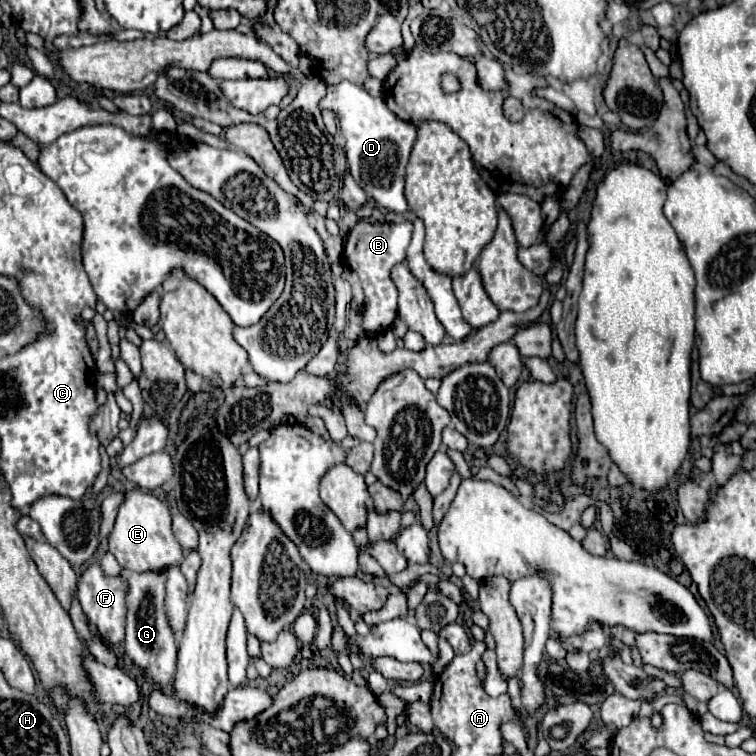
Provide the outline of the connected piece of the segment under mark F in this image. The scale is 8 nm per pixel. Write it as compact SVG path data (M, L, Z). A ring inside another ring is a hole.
M94 563L90 569L86 569L78 581L78 601L82 605L82 611L88 617L90 627L96 629L98 637L110 647L124 641L124 625L126 625L126 611L128 611L126 593L128 593L128 585L124 585L124 579L120 575L118 577L104 575L100 563Z

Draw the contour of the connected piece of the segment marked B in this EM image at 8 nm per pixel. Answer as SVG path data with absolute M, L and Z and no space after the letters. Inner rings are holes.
M358 221L354 229L348 233L346 243L344 243L344 261L346 265L358 273L364 295L366 295L366 309L362 313L362 329L368 337L378 337L382 331L386 331L396 315L396 299L398 291L396 285L390 279L390 269L406 259L406 247L412 237L412 223L400 223L400 225L390 225L390 223L380 223L372 225L368 221Z

